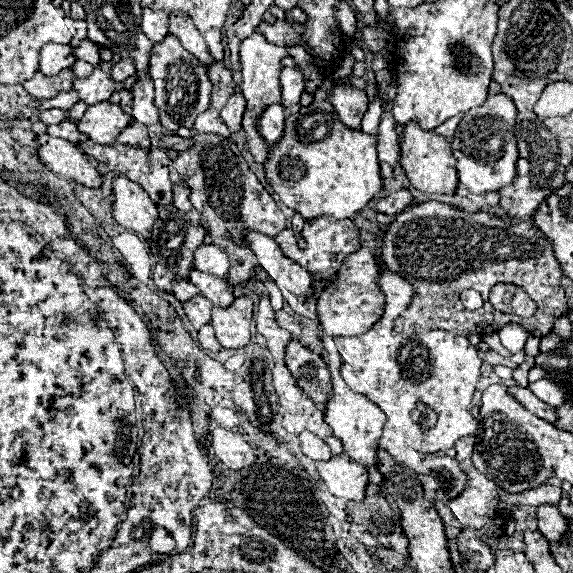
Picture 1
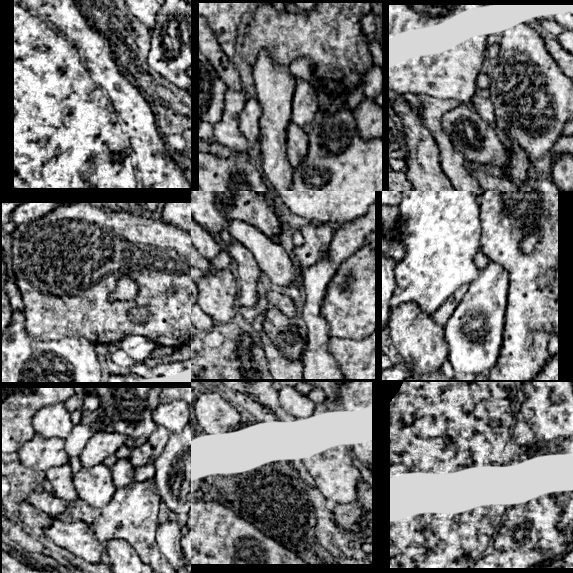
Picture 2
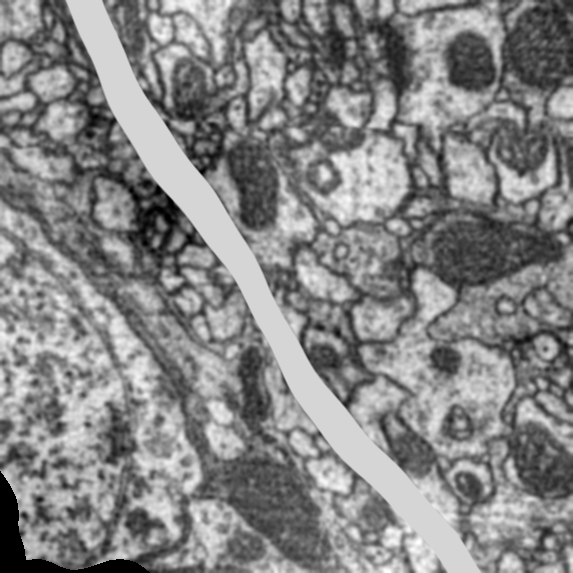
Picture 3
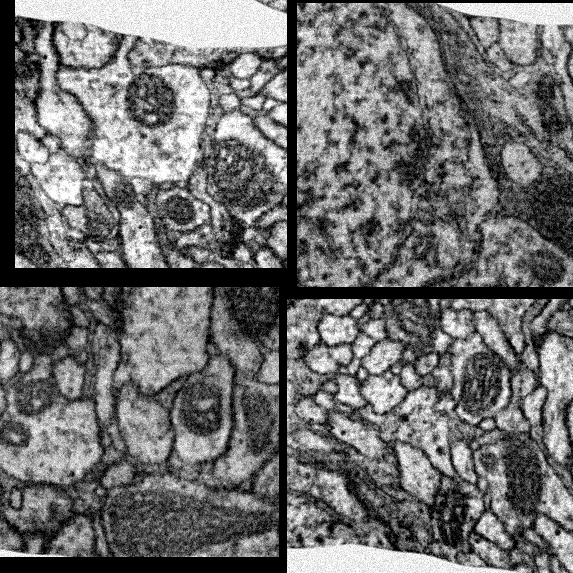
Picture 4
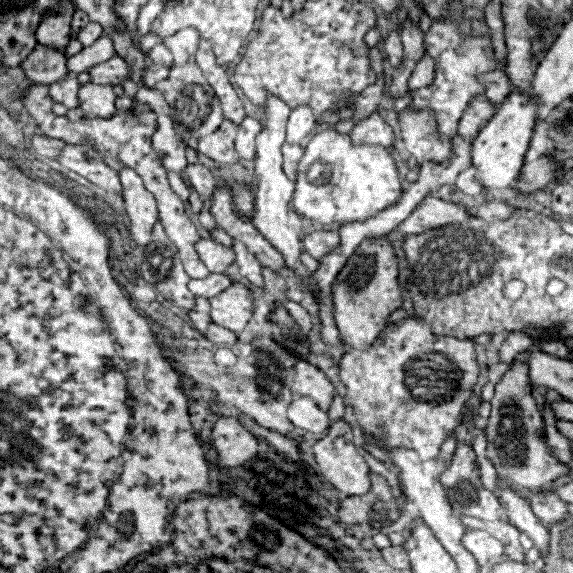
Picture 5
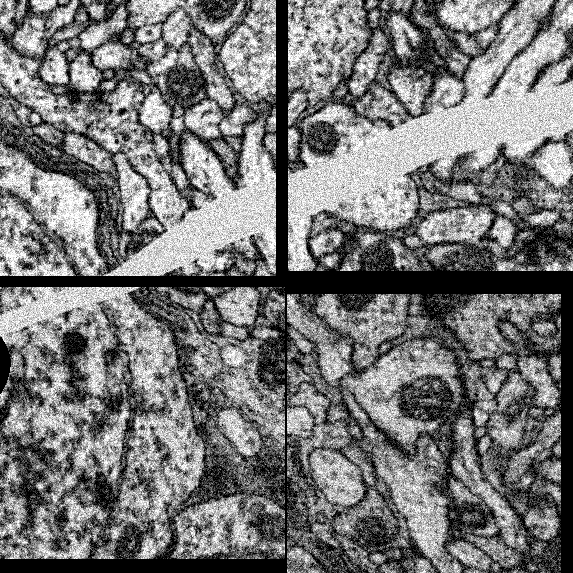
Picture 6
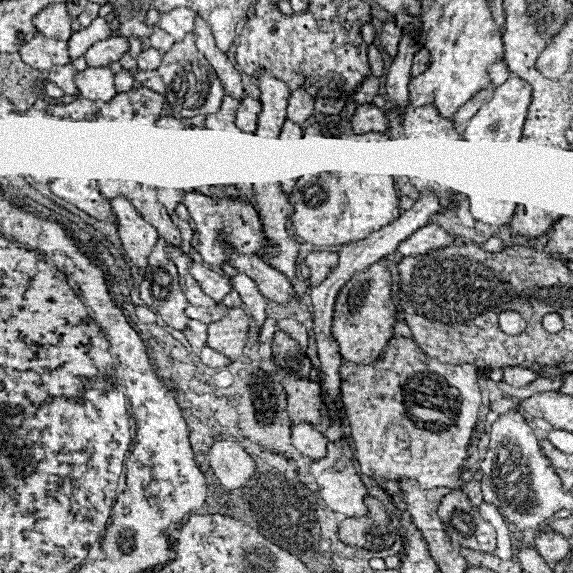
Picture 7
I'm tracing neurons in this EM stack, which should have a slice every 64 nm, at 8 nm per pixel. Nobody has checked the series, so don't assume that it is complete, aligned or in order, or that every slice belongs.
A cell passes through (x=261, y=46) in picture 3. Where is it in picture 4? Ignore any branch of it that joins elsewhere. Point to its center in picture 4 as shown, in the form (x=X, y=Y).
(x=560, y=368)

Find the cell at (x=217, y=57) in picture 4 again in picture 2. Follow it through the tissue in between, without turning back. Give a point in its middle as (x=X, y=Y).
(x=67, y=267)

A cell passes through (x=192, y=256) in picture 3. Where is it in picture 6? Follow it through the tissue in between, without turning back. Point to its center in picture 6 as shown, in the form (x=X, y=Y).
(x=210, y=261)

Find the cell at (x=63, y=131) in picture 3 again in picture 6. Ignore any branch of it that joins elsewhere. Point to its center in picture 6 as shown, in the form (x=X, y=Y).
(x=83, y=78)

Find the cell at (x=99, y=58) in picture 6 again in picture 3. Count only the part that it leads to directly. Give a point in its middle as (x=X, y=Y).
(x=53, y=84)

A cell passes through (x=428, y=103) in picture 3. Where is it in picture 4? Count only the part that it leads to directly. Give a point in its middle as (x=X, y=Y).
(x=166, y=302)

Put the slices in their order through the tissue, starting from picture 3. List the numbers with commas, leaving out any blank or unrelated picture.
3, 1, 4, 2, 7, 5, 6

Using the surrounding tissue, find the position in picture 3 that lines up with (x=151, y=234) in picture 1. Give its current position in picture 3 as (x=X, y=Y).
(x=136, y=234)

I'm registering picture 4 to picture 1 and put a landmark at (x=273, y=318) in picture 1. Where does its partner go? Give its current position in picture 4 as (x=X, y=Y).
(x=557, y=35)

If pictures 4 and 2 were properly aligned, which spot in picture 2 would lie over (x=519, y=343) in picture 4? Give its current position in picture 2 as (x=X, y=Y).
(x=232, y=48)

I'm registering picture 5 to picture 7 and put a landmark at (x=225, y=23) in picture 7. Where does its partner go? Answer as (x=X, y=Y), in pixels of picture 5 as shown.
(x=225, y=41)

